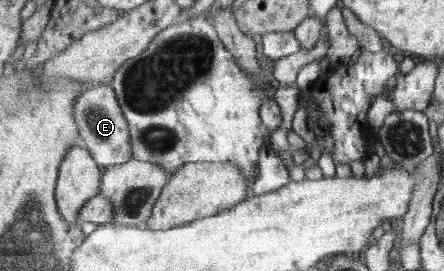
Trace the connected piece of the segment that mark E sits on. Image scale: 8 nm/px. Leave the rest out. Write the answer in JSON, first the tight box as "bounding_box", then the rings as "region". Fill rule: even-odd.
{"bounding_box":[75,84,134,168],"region":[[[97,84],[88,88],[77,100],[75,119],[80,128],[81,144],[90,151],[98,164],[107,168],[110,165],[122,165],[134,158],[130,125],[119,105],[114,87]]]}

